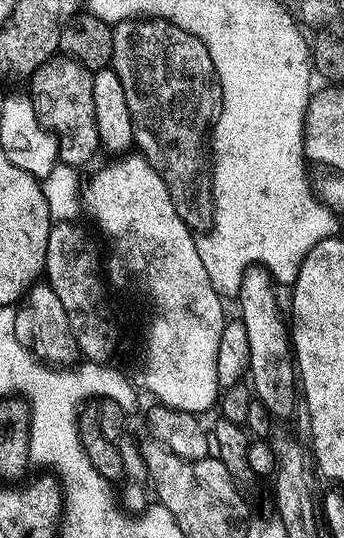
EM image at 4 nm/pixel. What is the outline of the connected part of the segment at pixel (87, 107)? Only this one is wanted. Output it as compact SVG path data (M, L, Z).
M57 56L42 64L30 75L30 97L38 120L56 137L60 145L59 161L63 165L81 168L101 149L98 120L94 110L93 71L73 58Z

